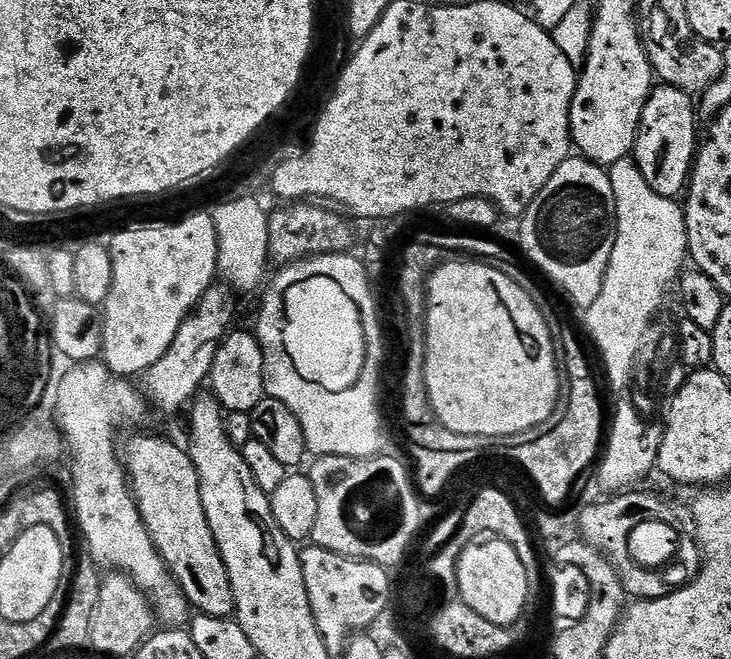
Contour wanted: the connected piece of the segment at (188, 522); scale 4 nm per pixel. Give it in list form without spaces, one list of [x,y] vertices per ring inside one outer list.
[[[132,436],[125,444],[123,441],[122,463],[132,486],[132,497],[136,499],[142,514],[142,522],[176,585],[184,591],[189,605],[201,615],[230,618],[235,613],[236,599],[230,586],[229,572],[222,562],[213,531],[209,528],[205,507],[202,506],[201,482],[191,455],[185,449],[183,452],[174,441],[163,440],[160,436]]]

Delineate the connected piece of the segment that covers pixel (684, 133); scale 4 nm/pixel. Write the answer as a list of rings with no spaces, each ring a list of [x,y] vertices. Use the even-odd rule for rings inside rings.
[[[666,83],[653,87],[642,110],[634,159],[642,170],[642,178],[650,182],[656,193],[676,198],[687,189],[698,151],[696,120],[698,121],[698,108],[688,93],[671,88]]]

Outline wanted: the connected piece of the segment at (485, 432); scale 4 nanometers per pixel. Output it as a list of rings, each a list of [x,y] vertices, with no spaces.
[[[464,258],[449,260],[452,261],[441,263],[428,278],[428,315],[422,321],[426,342],[424,377],[436,420],[454,430],[454,434],[467,436],[513,436],[547,425],[560,401],[560,386],[552,328],[544,321],[545,313],[531,301],[526,290],[497,268]]]

